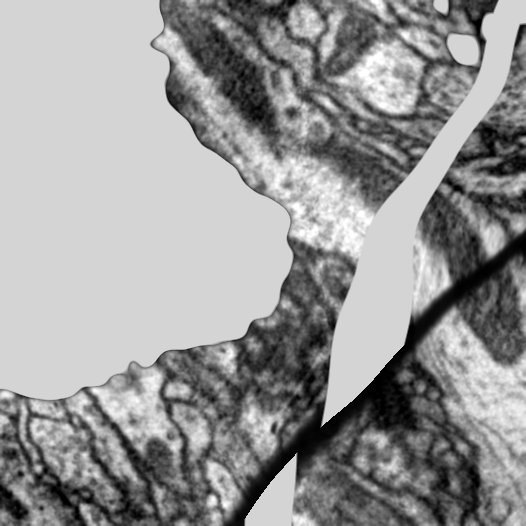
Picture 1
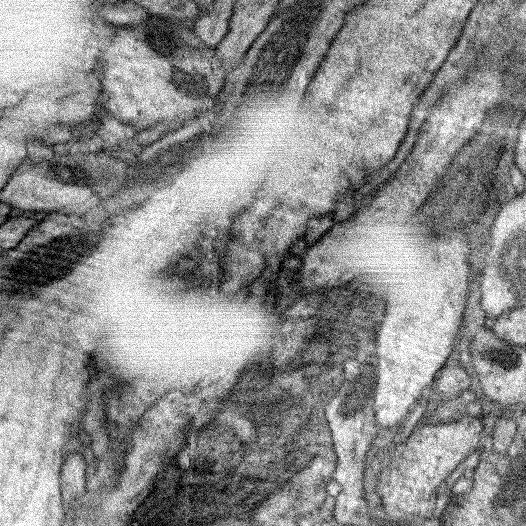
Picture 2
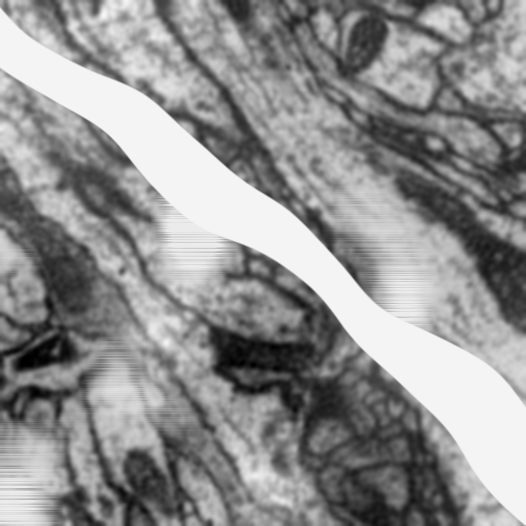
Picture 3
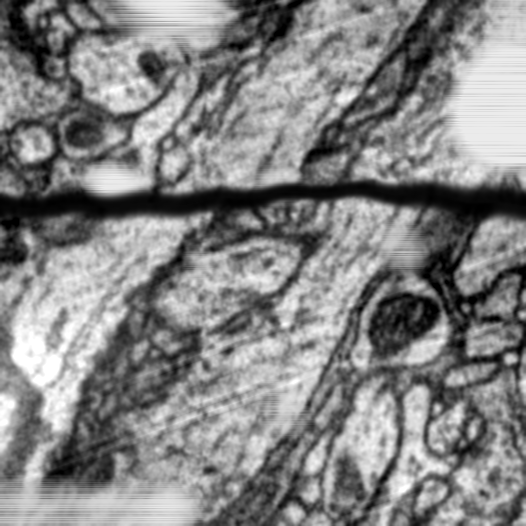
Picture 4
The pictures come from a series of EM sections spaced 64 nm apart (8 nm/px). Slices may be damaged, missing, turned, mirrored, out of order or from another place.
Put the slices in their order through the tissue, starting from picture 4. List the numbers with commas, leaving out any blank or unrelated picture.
4, 3, 1, 2

